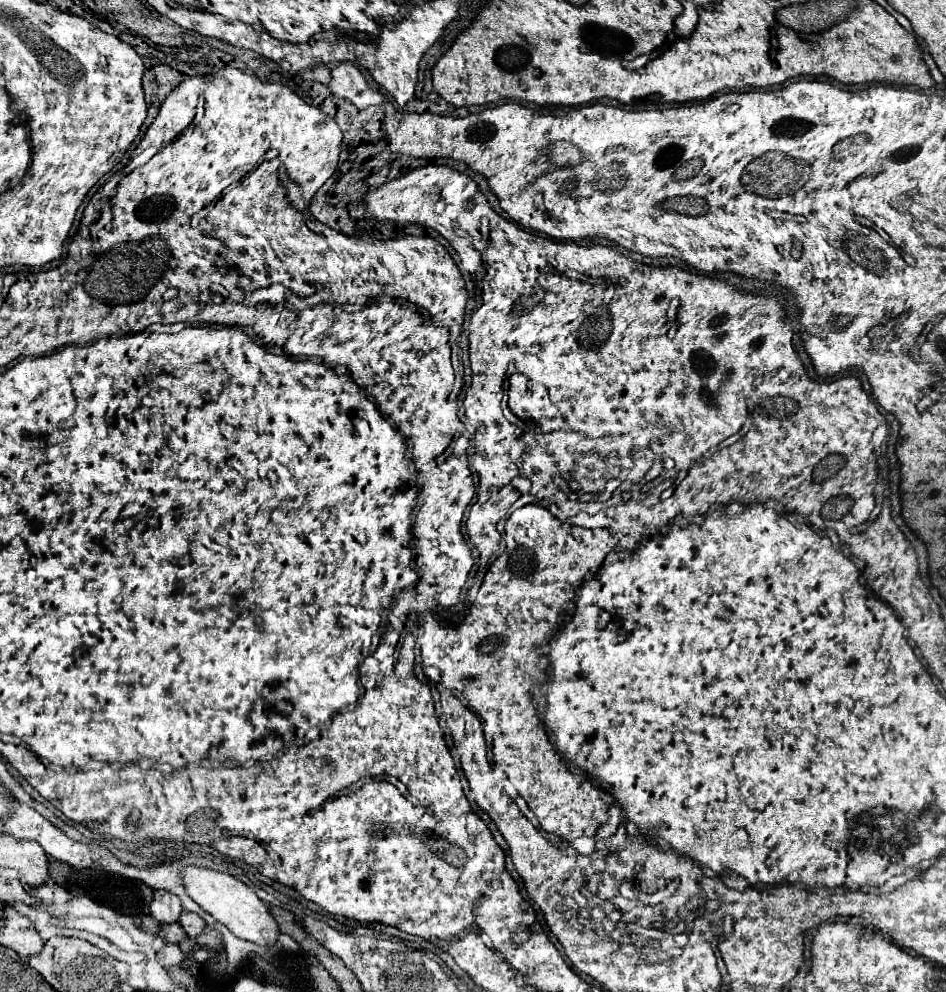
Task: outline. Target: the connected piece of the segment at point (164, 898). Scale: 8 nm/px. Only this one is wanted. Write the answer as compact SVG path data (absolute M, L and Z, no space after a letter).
M155 891L151 903L151 917L159 923L177 923L183 913L179 897L167 891Z

